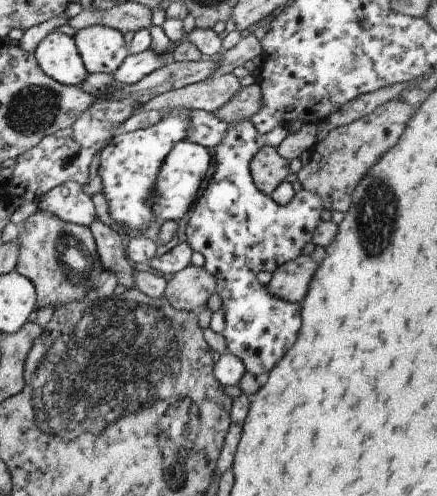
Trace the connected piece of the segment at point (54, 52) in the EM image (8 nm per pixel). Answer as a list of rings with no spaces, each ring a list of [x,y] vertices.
[[[50,32],[34,48],[38,67],[55,82],[76,86],[86,76],[72,37],[62,32]]]

